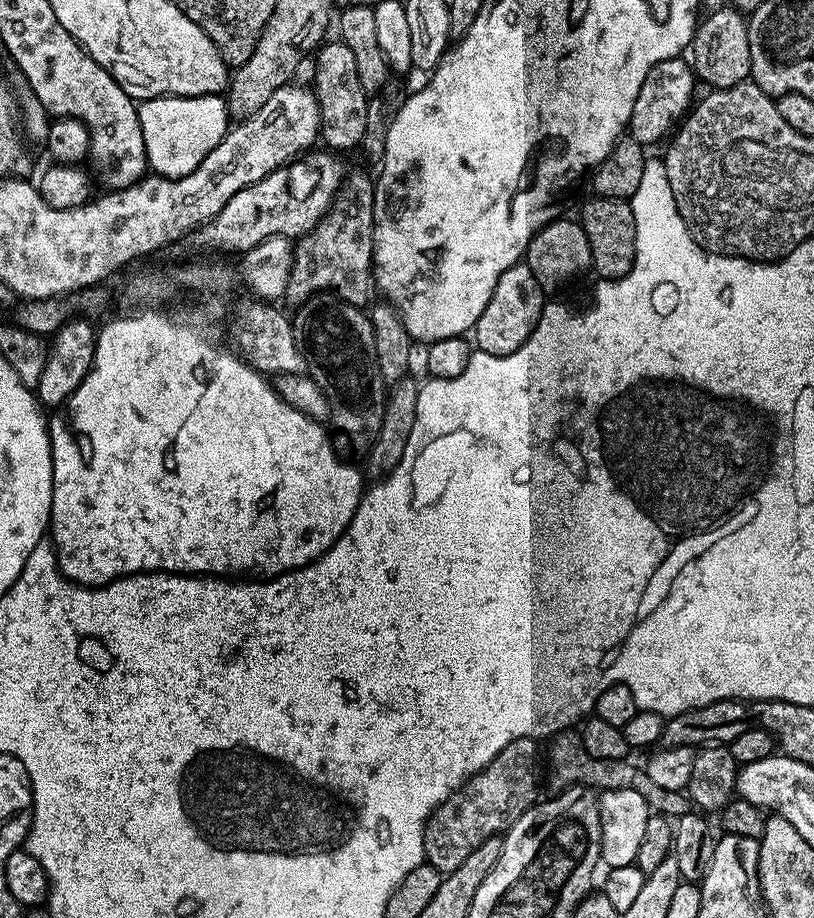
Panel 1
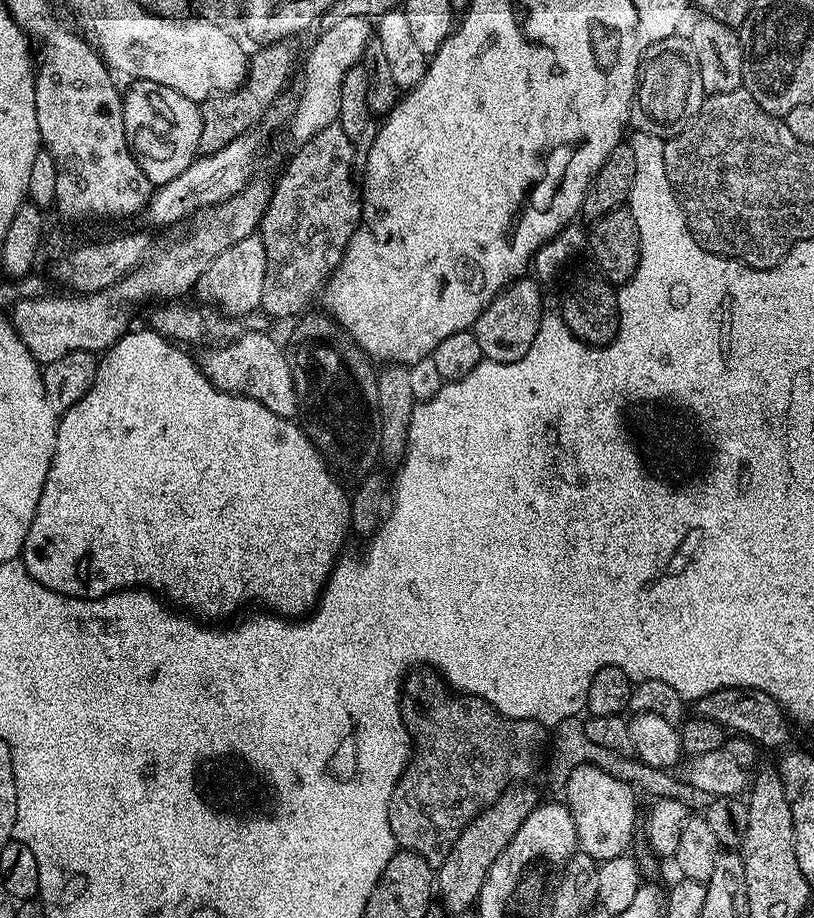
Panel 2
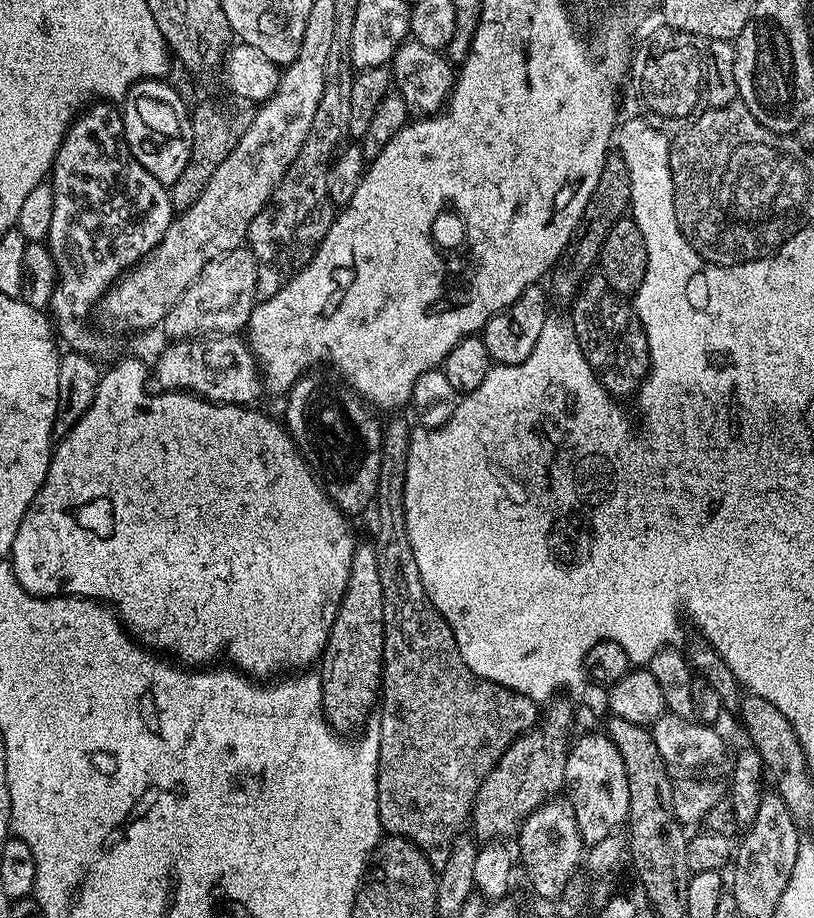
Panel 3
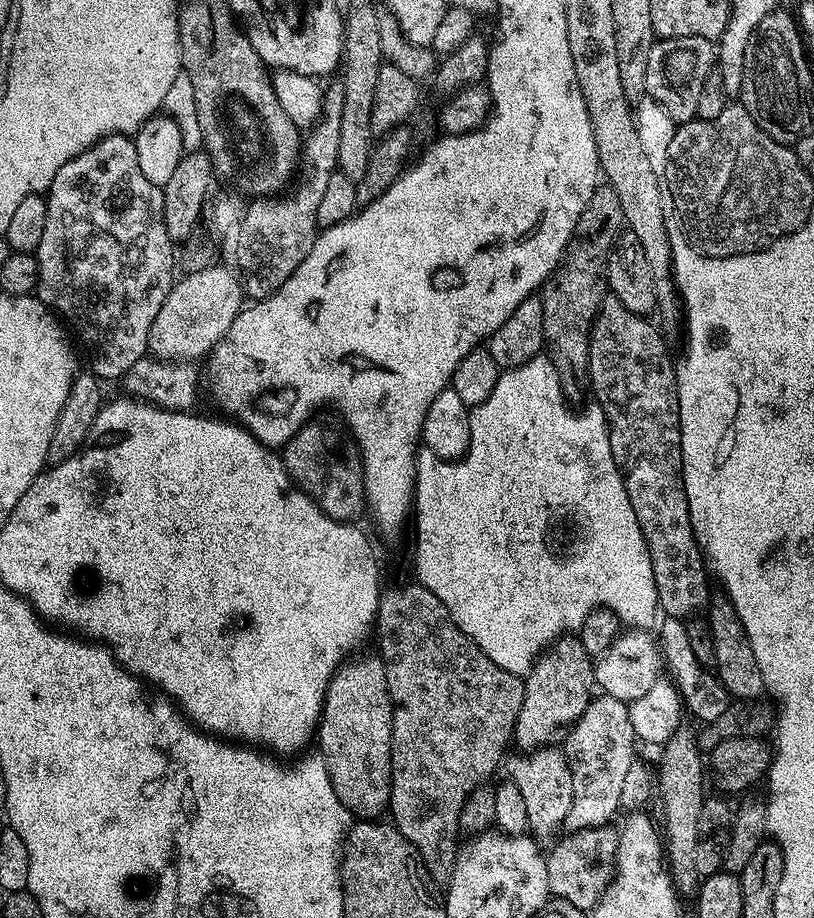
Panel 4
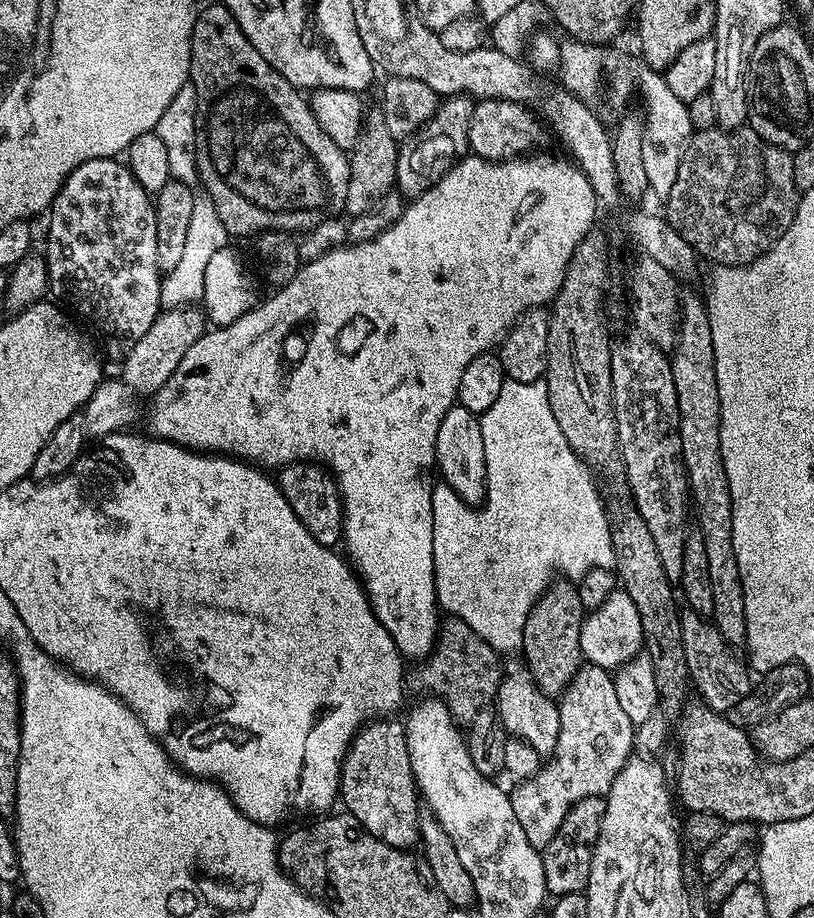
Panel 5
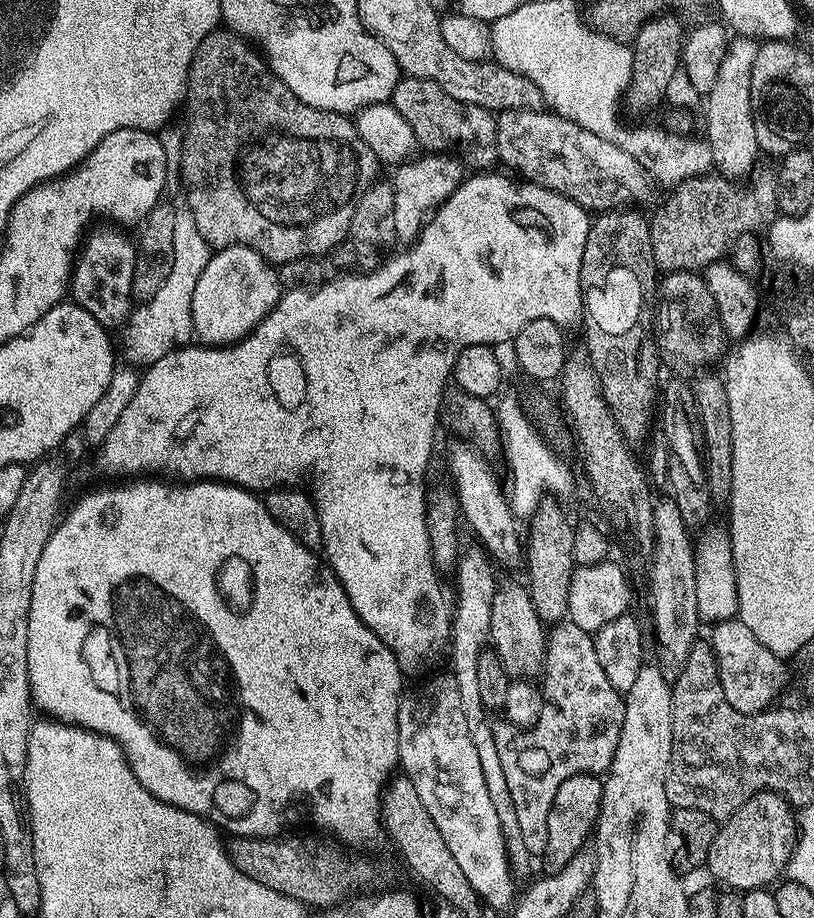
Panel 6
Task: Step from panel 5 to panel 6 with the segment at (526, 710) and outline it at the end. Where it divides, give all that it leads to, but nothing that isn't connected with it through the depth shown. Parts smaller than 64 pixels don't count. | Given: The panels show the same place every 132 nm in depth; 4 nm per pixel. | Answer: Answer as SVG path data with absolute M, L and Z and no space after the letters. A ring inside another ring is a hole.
M523 583L497 587L490 606L488 631L494 654L502 662L510 678L536 678L544 671L544 655L548 649L546 626L534 610L534 602Z

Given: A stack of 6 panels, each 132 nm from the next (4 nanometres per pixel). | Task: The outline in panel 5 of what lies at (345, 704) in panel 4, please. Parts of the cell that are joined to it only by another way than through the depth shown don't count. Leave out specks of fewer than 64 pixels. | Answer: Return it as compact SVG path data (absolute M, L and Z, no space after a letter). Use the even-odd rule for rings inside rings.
M377 718L364 725L348 746L348 753L344 756L344 765L340 767L340 794L344 800L343 807L349 816L358 818L374 838L382 838L395 848L411 849L420 839L420 817L422 804L418 799L415 776L411 770L410 754L407 753L407 738L405 725L396 718Z

